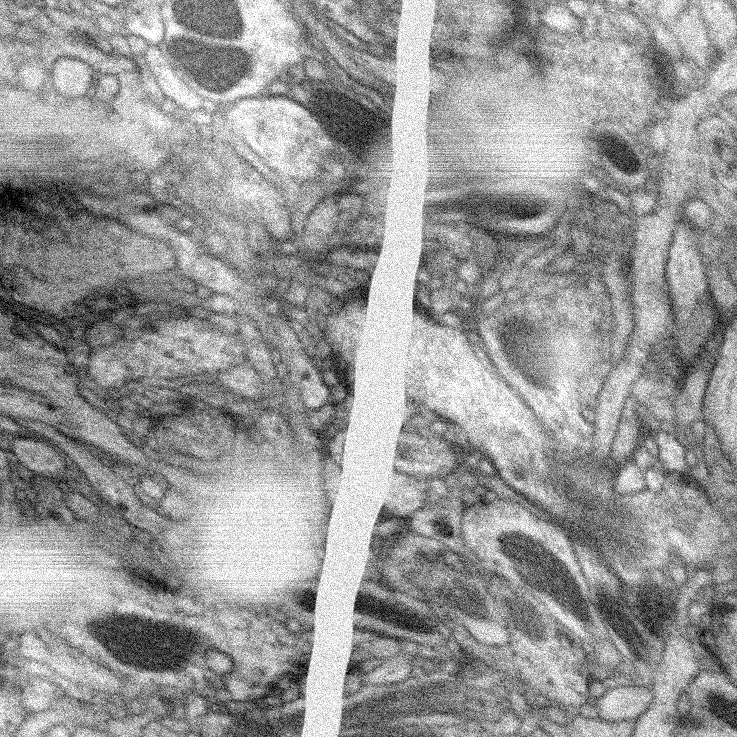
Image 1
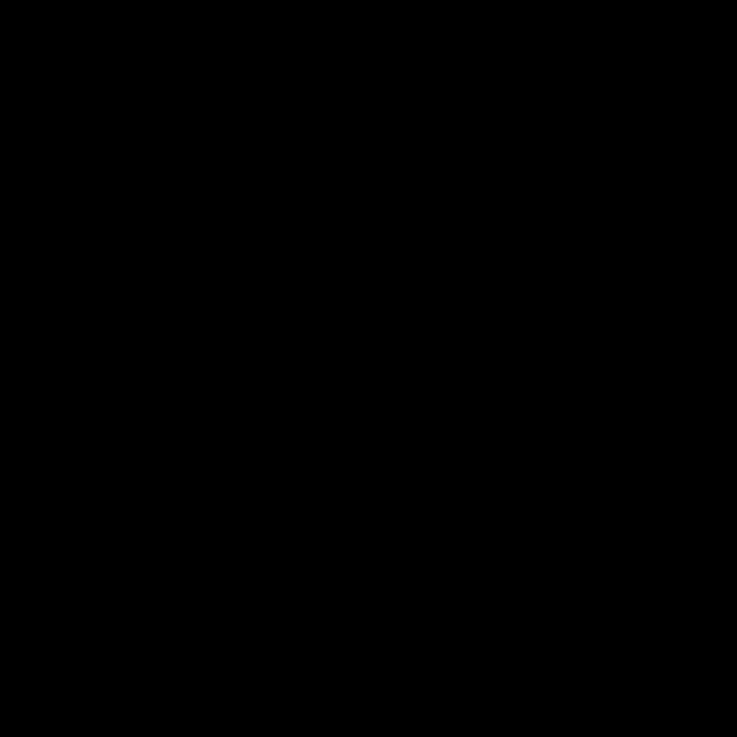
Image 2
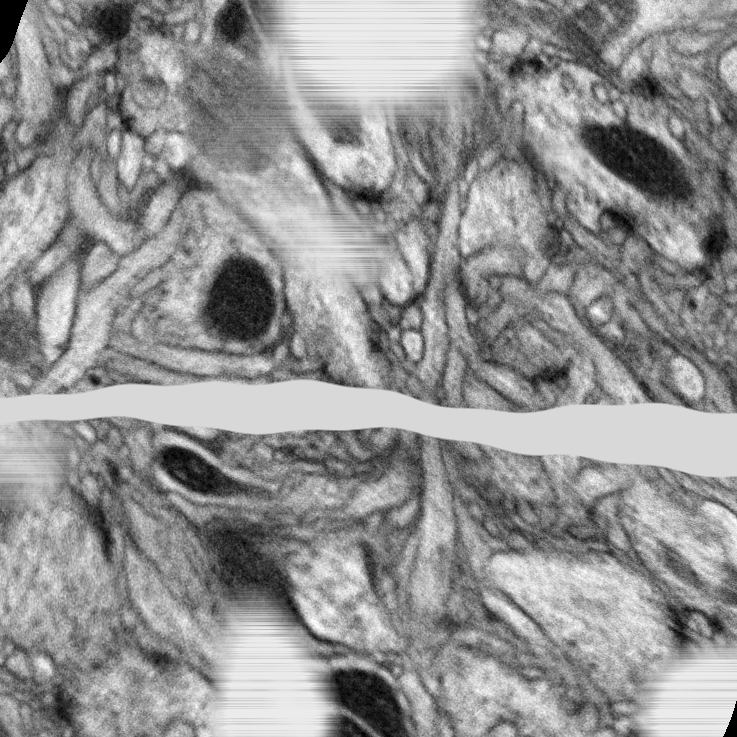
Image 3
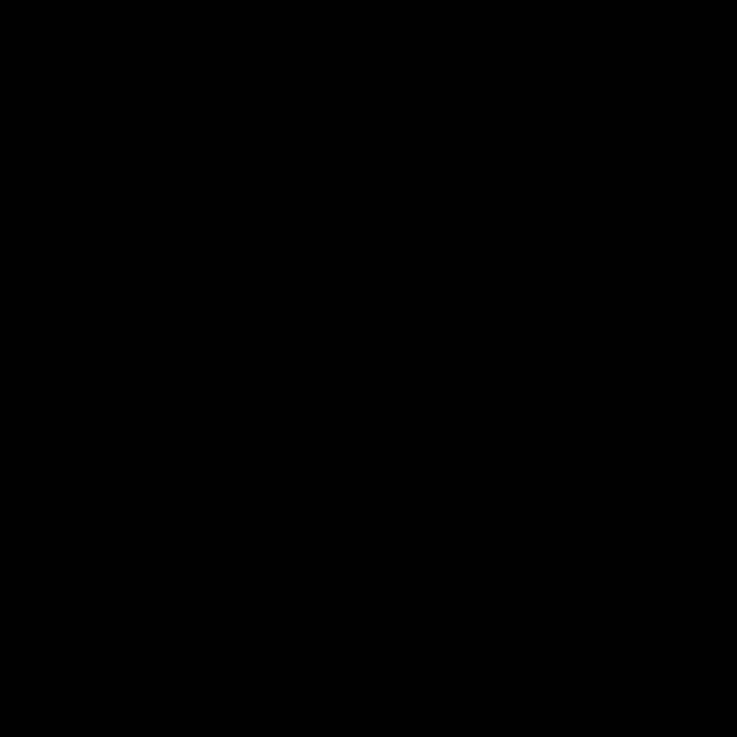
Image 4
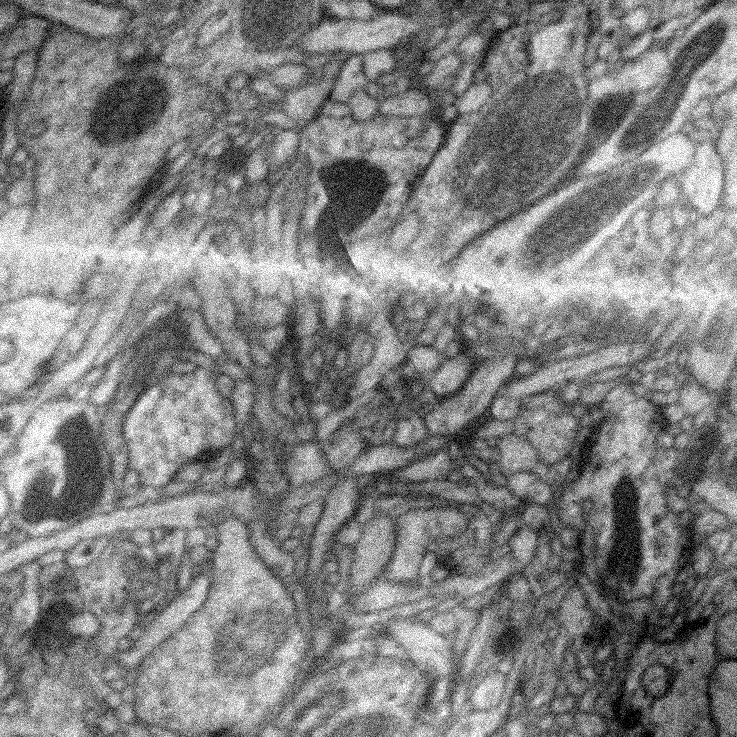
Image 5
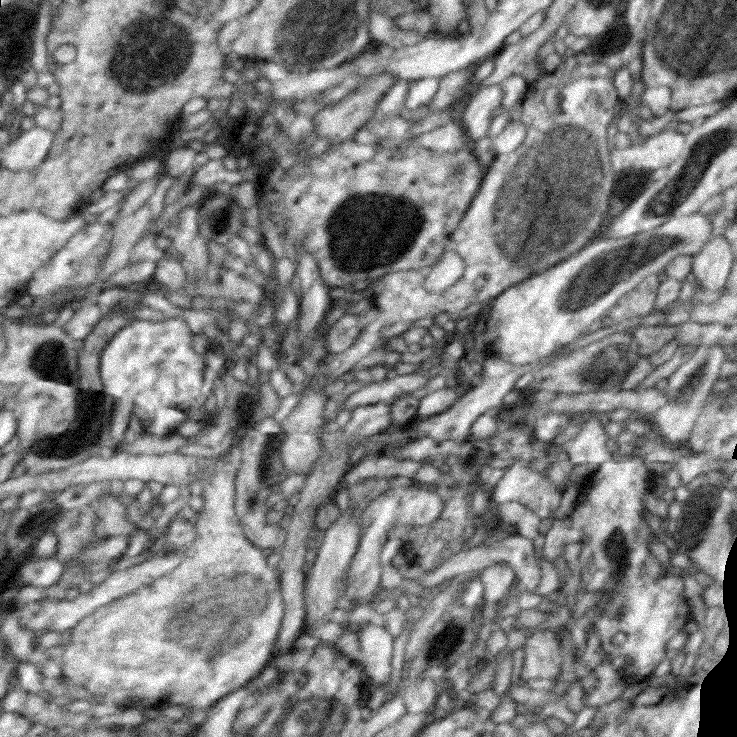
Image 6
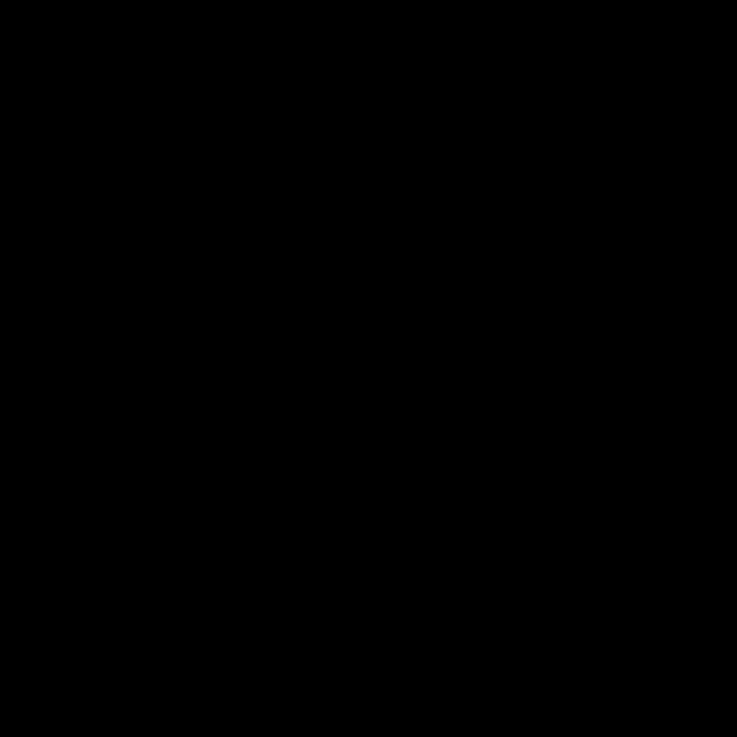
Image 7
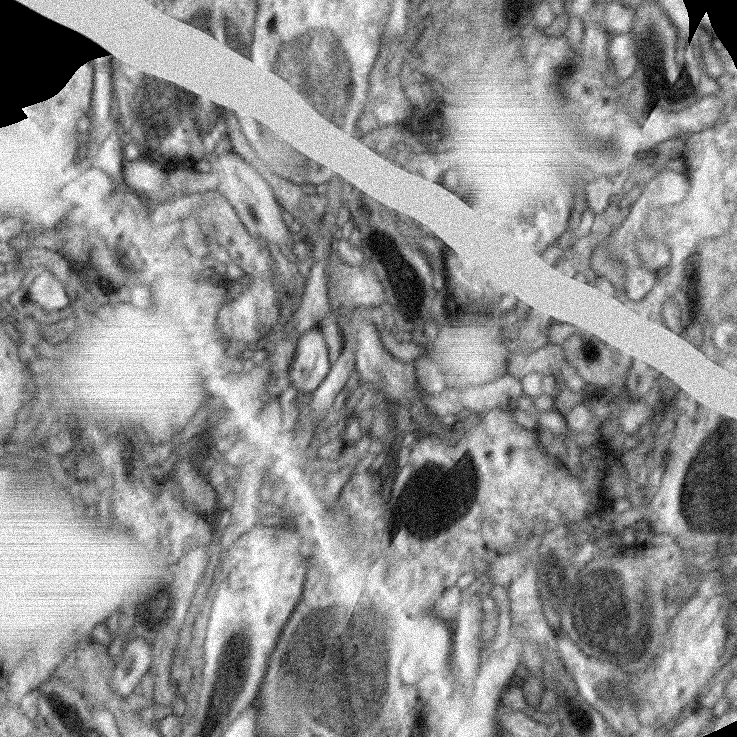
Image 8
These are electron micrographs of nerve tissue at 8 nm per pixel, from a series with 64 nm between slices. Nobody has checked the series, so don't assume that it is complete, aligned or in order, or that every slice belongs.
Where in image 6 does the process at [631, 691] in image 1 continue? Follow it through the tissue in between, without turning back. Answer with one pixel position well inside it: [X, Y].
[711, 270]

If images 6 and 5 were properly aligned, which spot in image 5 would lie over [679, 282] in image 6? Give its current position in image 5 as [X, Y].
[670, 214]

